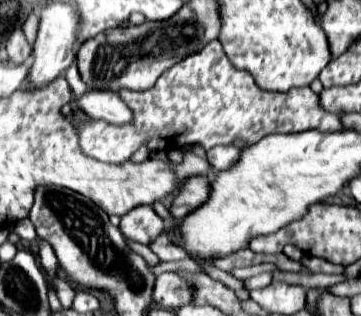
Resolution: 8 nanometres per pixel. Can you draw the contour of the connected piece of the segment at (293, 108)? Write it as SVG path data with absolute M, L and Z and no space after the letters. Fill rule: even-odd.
M211 40L203 50L165 70L153 88L145 92L121 90L119 96L135 114L131 126L113 126L99 120L87 120L79 126L79 144L83 152L111 164L129 160L143 142L147 142L151 150L173 150L195 144L209 150L217 144L231 144L235 138L255 144L263 136L275 132L343 130L341 120L319 106L319 98L309 86L291 88L289 92L261 90L249 72L237 70L229 62L217 40Z

